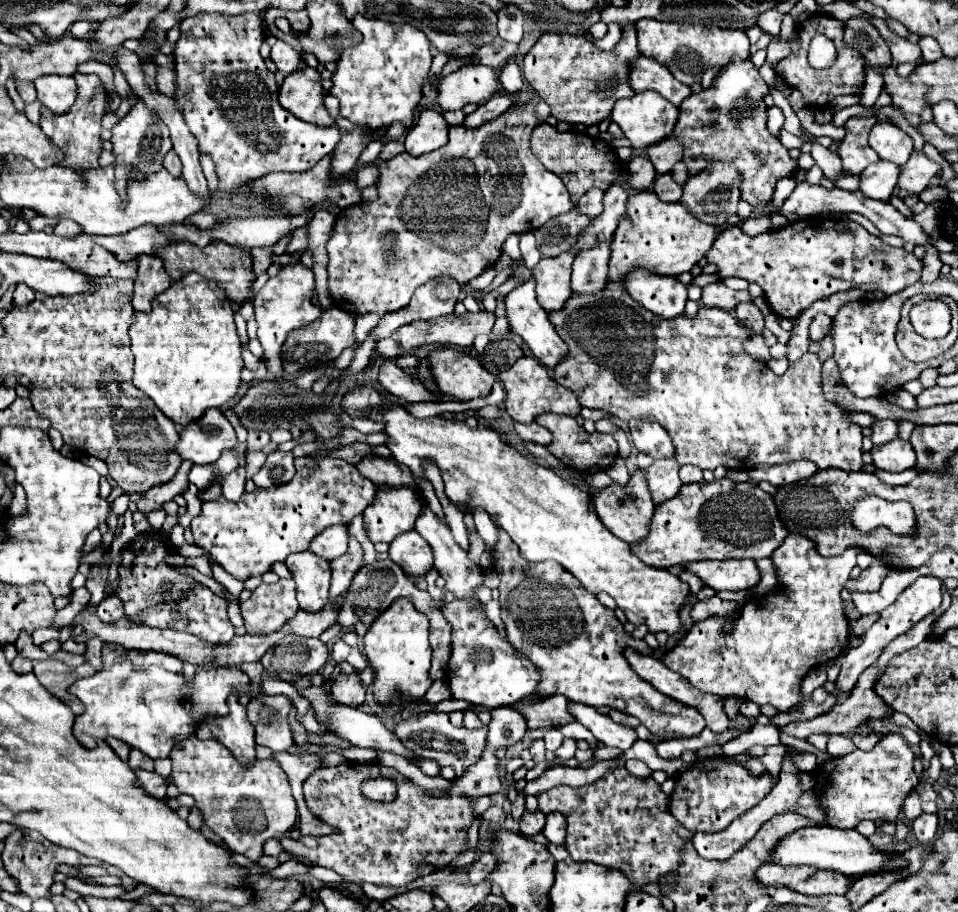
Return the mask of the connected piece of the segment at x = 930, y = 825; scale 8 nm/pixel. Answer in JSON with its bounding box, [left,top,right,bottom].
[912,812,938,846]

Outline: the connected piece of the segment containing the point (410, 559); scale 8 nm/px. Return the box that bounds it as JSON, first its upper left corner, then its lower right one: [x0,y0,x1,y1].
[390,530,432,576]

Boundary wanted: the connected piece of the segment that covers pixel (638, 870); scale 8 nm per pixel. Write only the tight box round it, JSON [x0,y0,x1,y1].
[538,766,692,884]

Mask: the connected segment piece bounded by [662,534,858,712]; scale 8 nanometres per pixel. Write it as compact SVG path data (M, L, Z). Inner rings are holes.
M788 534L786 540L772 552L772 562L776 568L776 588L770 590L762 598L748 600L740 614L732 620L710 616L702 622L696 622L690 632L670 650L662 654L662 662L684 676L692 686L702 692L716 694L720 698L736 696L740 700L750 700L756 704L772 704L778 712L786 712L802 702L800 682L808 674L812 666L826 664L828 660L838 658L846 652L848 644L848 624L842 610L840 592L850 578L848 574L856 566L856 548L848 548L848 552L836 558L822 558L812 548L812 542L800 534ZM732 626L730 634L724 634L724 628Z

